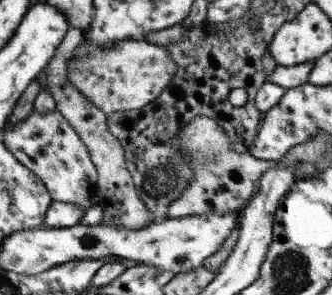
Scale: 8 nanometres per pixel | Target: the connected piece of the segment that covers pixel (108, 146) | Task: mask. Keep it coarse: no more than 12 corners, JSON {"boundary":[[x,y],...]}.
{"boundary":[[68,28],[46,65],[48,91],[95,166],[105,226],[157,221],[138,200],[122,146],[67,80],[83,41]]}

